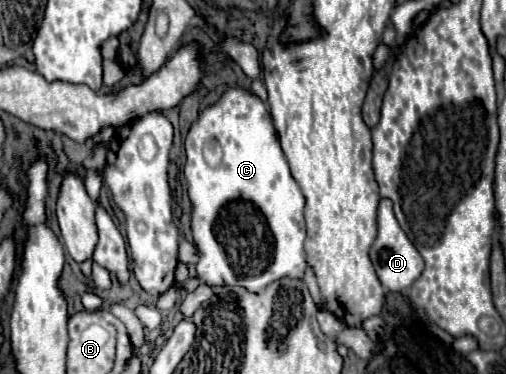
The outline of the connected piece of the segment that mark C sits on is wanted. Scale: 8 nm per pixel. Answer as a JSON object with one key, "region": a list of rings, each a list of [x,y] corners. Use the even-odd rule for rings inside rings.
{"region":[[[231,88],[227,90],[221,100],[209,108],[205,108],[199,118],[191,124],[191,130],[185,138],[185,152],[187,152],[187,160],[185,160],[185,180],[187,180],[187,194],[191,200],[191,234],[197,246],[197,278],[203,284],[209,286],[241,286],[249,292],[263,292],[271,282],[281,280],[281,278],[297,278],[301,280],[305,274],[305,252],[303,252],[303,240],[306,238],[305,218],[303,218],[303,206],[305,206],[305,198],[301,188],[297,186],[297,182],[293,180],[291,172],[289,172],[289,164],[283,156],[283,150],[279,146],[279,140],[275,136],[275,128],[271,122],[271,116],[267,112],[267,106],[263,104],[263,100],[259,100],[257,96],[253,96],[247,90],[241,88]]]}

